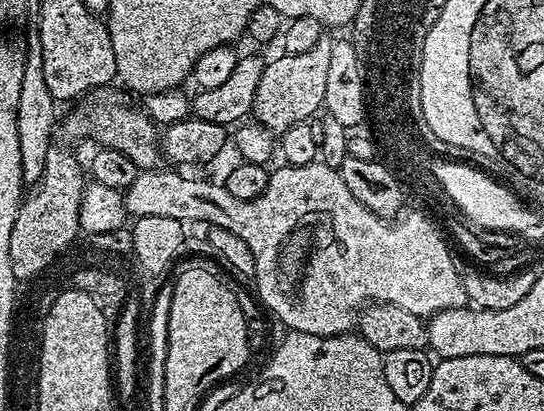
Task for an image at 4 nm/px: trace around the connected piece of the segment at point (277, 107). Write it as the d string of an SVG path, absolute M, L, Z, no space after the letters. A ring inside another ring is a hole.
M323 38L308 50L308 54L282 54L279 60L269 61L256 88L256 102L252 113L253 119L274 134L287 132L292 126L307 123L313 112L324 105L324 86L328 86L328 65L332 59L332 43Z

